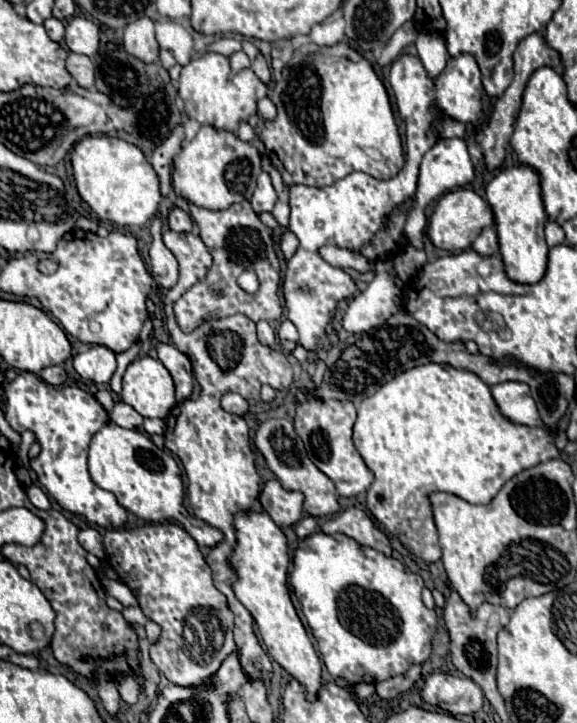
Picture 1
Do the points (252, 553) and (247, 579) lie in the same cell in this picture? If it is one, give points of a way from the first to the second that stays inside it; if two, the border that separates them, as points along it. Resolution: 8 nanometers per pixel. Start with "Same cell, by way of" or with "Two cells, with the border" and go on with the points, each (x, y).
Same cell, by way of (247, 576)

